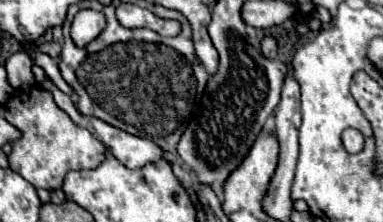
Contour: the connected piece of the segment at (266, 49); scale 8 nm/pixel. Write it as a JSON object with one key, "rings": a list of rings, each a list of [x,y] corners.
{"rings":[[[266,35],[266,37],[262,39],[262,53],[264,53],[264,57],[268,57],[268,59],[274,59],[274,57],[276,57],[276,53],[278,53],[278,41],[276,41],[276,37]]]}

